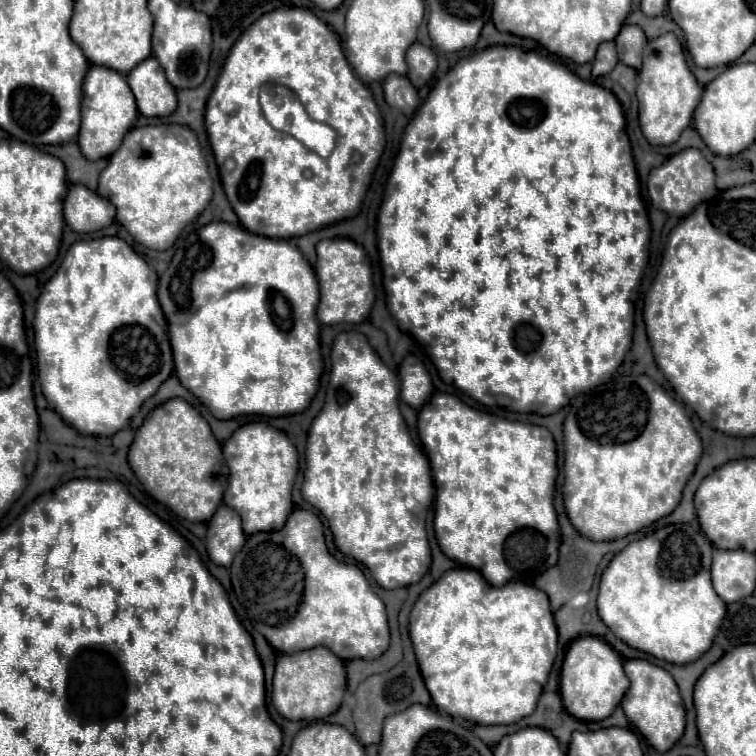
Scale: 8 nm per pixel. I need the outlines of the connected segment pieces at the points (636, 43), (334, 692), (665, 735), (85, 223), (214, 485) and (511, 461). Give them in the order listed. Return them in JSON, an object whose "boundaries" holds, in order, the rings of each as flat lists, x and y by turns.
{"boundaries":[[[624,25,614,43,624,65,634,69,642,67,642,49,646,45,646,35,638,25]],[[314,647,292,655,280,655,272,685,272,703,276,711,290,721,316,721,330,717,342,703,346,689,344,661,326,647]],[[642,659,626,661,624,671,630,679,630,689,626,693,626,699,622,699,622,709,628,721,648,739,648,743,658,753,666,753,684,735,686,727,684,703,672,675,666,669]],[[72,185,64,199,64,219,78,233,92,233,114,221,116,207,84,185]],[[170,399,150,413,136,431,128,463,154,499,170,507,178,517,194,523,208,523,212,519,228,485,222,445,212,435,206,419,184,399]],[[436,393,428,403,426,407,422,407,420,415,418,415,418,433,420,433,420,439,422,439,422,445,428,453,428,459,430,459,430,465,432,465,432,473,434,473,434,485,436,485,436,511,434,511,434,527,436,527,436,539,438,539,438,545,440,549,454,561,458,561,460,565,466,565,466,567,472,567,476,571,482,573,482,577,494,585,494,587,500,587,504,583,510,581,512,577,512,571,510,567,506,565,506,559,504,559,504,541,506,537,512,533,512,529,520,529,520,527,530,527,530,529,536,529,538,533,542,533,546,539,548,539,548,555,546,557,556,557,556,551,558,551,558,545,560,545,560,527,558,527,558,517,556,517,556,511,554,511,554,487,556,487,556,477,558,477,558,467,556,467,556,443,550,435,550,431,546,427,538,427,538,425,530,425,530,423,522,423,518,420,509,420,506,418,492,415,492,413,486,413,486,411,479,411,468,407,466,403,458,401,456,395,444,395,444,393]]]}

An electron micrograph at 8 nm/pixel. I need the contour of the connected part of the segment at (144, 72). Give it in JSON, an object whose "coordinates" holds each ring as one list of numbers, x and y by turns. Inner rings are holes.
{"coordinates":[[148,57,128,73,128,85,144,117,168,117,178,107,176,91,154,57]]}

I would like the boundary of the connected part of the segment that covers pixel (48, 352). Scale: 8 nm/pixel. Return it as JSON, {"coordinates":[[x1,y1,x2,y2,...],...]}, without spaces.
{"coordinates":[[102,237,102,239,90,239,90,241,78,241,74,243,60,269,56,271,56,275,44,285,38,303,36,303,36,317,34,317,34,333,36,333,36,355,38,355,38,381,42,387,42,393,48,401,48,405,68,423,72,425,80,435,98,435,98,437,110,437,116,431,124,429,126,423,140,411,142,403,146,399,150,399,158,387,170,377,170,373,174,371,174,361,172,361,172,349,170,349,170,341,168,341,168,331,152,317,152,309,160,309,157,297,158,275,156,271,138,255,132,251,132,247,122,241,120,237]]}

